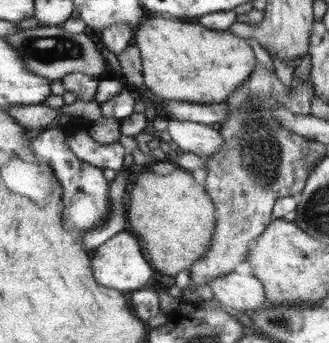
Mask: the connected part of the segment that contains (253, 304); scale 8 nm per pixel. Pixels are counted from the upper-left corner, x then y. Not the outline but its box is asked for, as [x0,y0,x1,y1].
[207,271,268,314]

